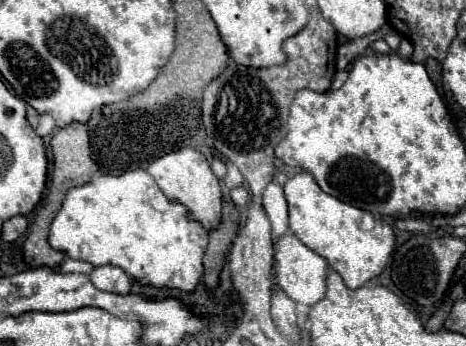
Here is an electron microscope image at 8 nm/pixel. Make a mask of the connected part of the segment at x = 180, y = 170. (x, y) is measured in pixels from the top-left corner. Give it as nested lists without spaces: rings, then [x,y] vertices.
[[[194,147],[178,149],[174,153],[168,153],[168,155],[160,157],[160,159],[156,159],[148,167],[148,171],[156,179],[162,193],[166,193],[166,197],[170,197],[170,201],[180,203],[180,205],[184,205],[188,209],[190,221],[198,221],[206,231],[212,231],[214,227],[218,227],[222,223],[222,191],[220,191],[220,183],[218,183],[216,175],[212,173],[206,157],[200,151],[196,151]]]

